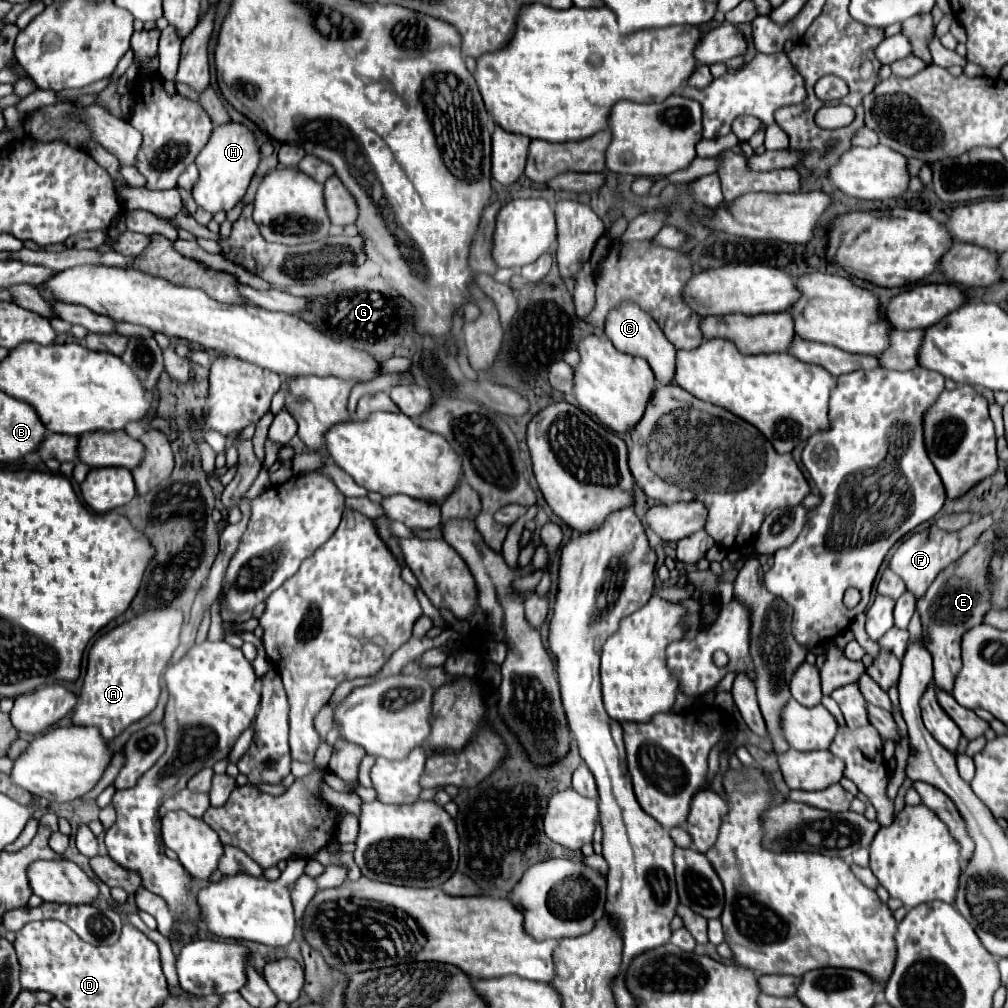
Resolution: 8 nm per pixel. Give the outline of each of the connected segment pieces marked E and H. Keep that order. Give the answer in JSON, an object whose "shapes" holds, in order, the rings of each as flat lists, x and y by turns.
{"shapes":[[[978,541,966,555,944,569,936,581,928,587,926,595,918,599,918,613,922,617,922,629,928,635,928,651,934,659,934,683,940,689,950,691,954,677,960,671,960,639,974,625,982,623,984,613,990,609,990,593,986,585,986,567,992,547]],[[238,123,216,127,210,135,210,141,196,157,200,177,192,189,192,197,198,203,198,207,212,215,218,211,230,211,232,207,236,207,236,203,244,197,248,189,248,183,258,167,258,159,260,159,260,153,258,153,258,147,254,145,254,135,246,127]]]}

